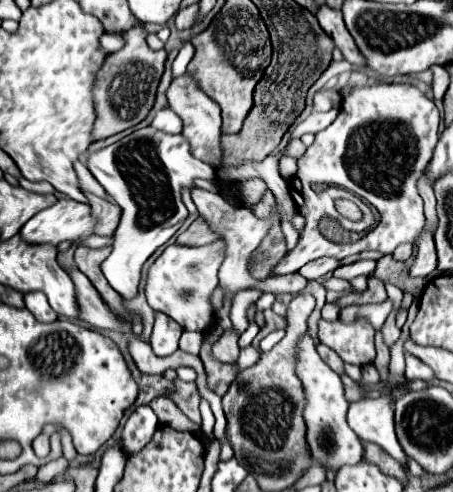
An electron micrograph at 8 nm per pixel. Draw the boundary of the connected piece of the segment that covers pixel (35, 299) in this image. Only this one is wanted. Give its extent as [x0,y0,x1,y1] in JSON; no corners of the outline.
[25,292,59,322]

